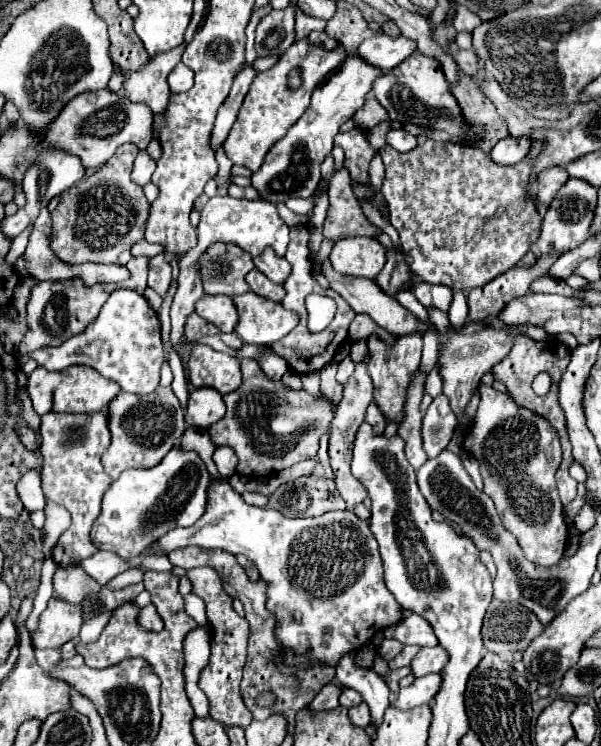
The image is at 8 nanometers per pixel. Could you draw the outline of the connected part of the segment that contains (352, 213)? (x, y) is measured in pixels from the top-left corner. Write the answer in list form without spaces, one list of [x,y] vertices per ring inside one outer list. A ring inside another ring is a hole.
[[[341,168],[329,178],[329,212],[323,222],[323,236],[327,240],[341,240],[349,236],[377,236],[379,228],[363,214],[361,204],[353,192],[347,170]]]

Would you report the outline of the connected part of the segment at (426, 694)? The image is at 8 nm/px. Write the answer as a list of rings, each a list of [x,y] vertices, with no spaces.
[[[429,674],[423,678],[417,678],[409,688],[401,688],[395,706],[401,710],[409,710],[409,708],[417,708],[421,704],[429,704],[435,694],[439,692],[443,682],[441,674]]]

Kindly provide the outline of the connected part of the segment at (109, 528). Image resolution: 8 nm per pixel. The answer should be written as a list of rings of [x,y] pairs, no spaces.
[[[177,446],[153,468],[125,470],[105,492],[103,510],[91,528],[93,544],[99,550],[115,552],[121,558],[141,554],[153,540],[169,530],[177,526],[193,526],[205,514],[209,486],[211,474],[201,456]]]

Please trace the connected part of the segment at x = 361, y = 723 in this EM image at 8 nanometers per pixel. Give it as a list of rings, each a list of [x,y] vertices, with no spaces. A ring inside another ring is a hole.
[[[361,702],[359,706],[355,706],[355,708],[351,708],[349,710],[349,718],[351,718],[351,724],[355,724],[355,726],[359,726],[359,728],[367,728],[369,726],[369,708],[367,708],[367,704],[365,702]]]

